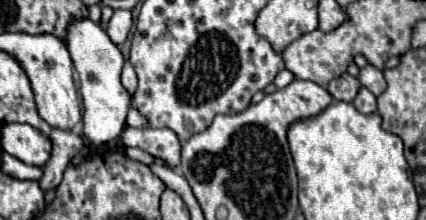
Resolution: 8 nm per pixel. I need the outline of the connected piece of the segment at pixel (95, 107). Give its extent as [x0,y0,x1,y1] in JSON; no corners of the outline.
[65,18,131,146]

